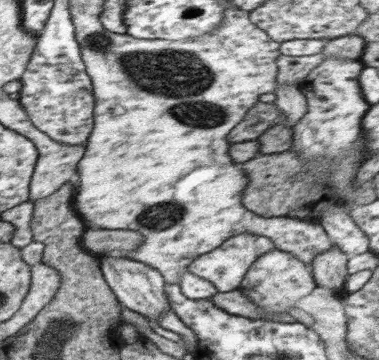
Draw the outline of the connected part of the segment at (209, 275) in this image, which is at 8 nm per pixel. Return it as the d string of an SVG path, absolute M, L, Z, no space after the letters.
M253 233L237 234L223 242L217 249L210 253L203 254L189 266L190 272L204 278L207 282L211 282L218 292L231 292L239 288L243 280L246 278L246 273L249 272L251 264L257 261L259 257L275 250L275 243L267 237L255 235Z

